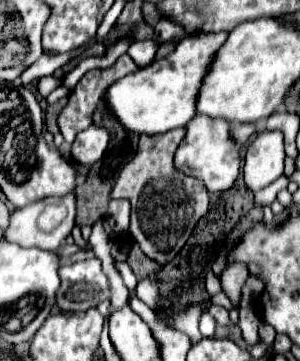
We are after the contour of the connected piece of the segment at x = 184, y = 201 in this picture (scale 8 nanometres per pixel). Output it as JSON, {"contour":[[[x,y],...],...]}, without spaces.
{"contour":[[[173,129],[165,135],[141,135],[137,155],[121,169],[111,199],[127,199],[131,203],[131,239],[141,251],[159,265],[167,265],[183,249],[199,219],[209,211],[209,191],[199,181],[175,169],[173,157],[185,129]]]}

